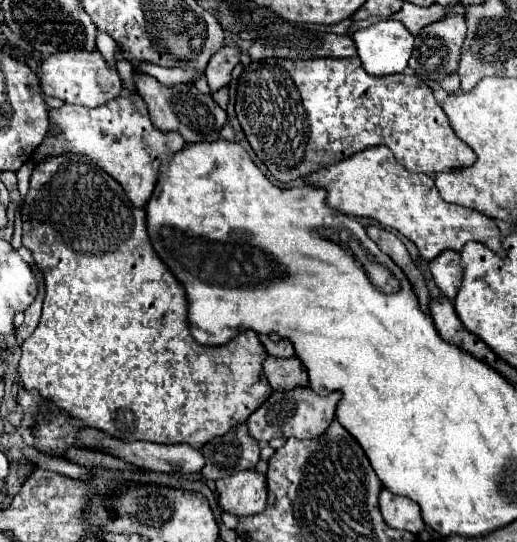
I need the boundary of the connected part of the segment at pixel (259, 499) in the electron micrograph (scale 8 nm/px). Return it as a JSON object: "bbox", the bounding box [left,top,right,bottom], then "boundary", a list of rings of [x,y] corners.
{"bbox":[216,470,266,518],"boundary":[[[244,470],[216,480],[216,494],[220,508],[236,518],[260,514],[266,508],[266,478],[254,470]]]}

